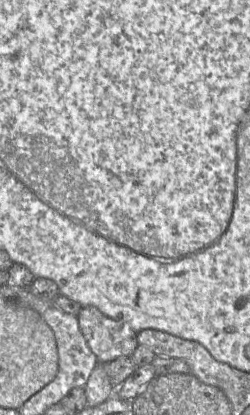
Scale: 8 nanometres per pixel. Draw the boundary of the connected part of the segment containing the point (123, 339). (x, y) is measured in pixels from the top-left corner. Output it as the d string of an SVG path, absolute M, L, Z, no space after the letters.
M94 306L81 307L77 317L88 346L101 364L131 356L138 346L137 333L129 325L106 316Z

